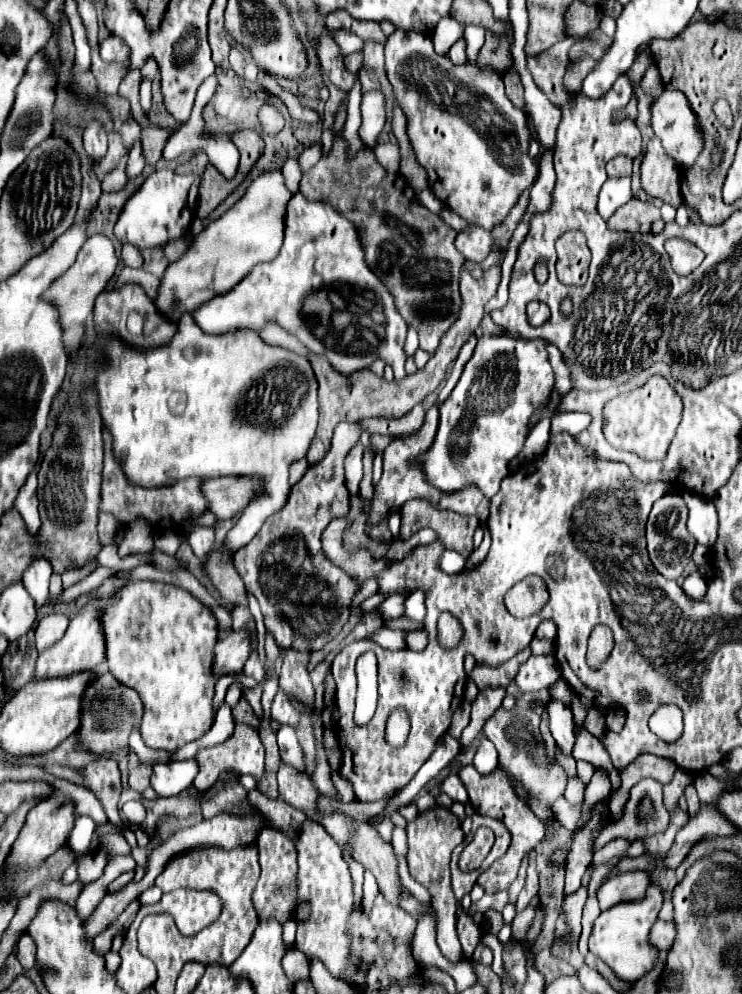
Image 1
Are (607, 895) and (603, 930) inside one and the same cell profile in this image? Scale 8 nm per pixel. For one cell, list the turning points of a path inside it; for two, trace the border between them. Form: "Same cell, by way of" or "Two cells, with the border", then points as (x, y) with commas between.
Two cells, with the border (602, 911), (612, 908), (612, 906), (617, 906), (622, 902), (643, 900), (646, 897), (646, 892), (655, 881)

